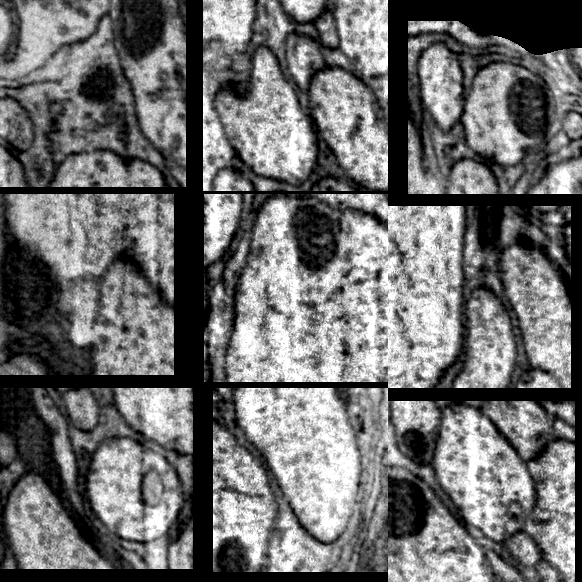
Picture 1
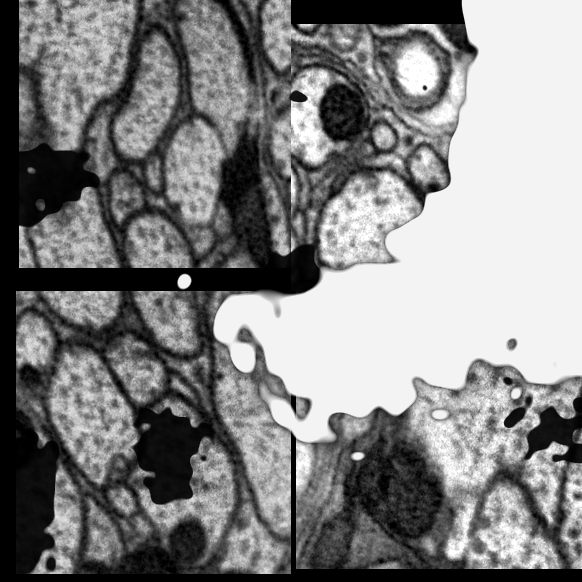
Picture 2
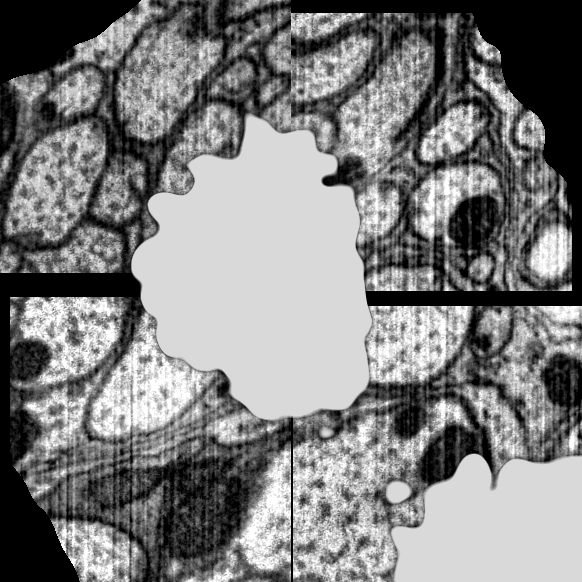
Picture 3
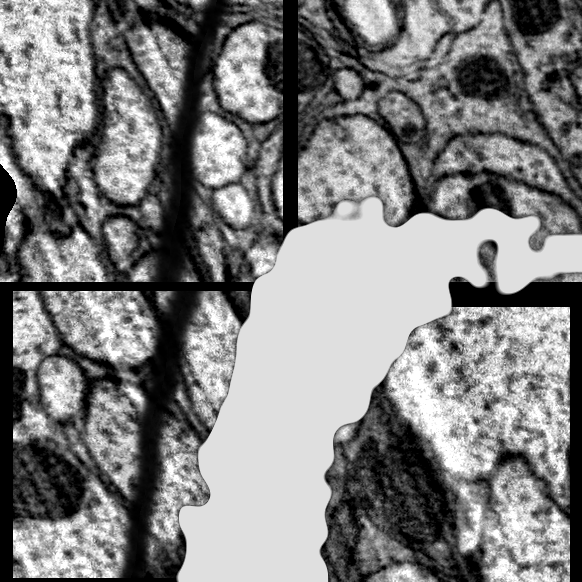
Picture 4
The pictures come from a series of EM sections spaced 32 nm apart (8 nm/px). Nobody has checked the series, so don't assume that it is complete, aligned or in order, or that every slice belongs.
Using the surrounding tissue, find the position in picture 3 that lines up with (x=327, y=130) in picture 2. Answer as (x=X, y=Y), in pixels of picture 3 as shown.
(x=449, y=221)

